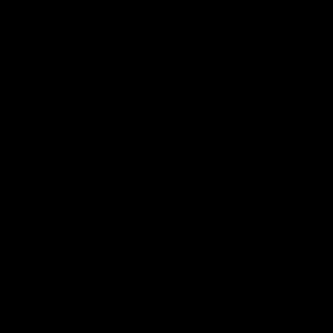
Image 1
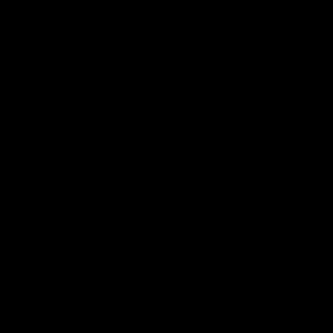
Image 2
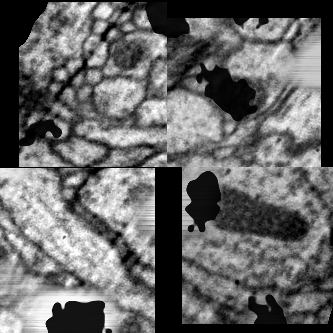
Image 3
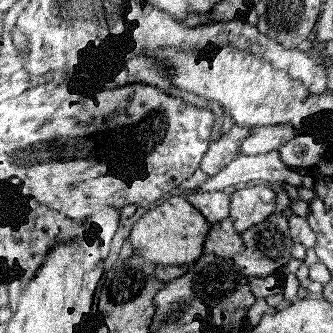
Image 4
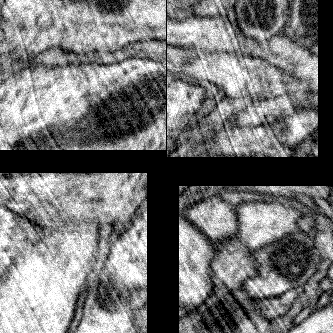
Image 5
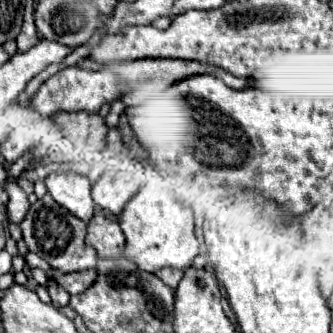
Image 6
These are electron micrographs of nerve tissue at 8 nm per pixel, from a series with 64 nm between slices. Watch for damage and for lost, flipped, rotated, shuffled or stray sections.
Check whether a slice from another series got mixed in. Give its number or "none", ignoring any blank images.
none

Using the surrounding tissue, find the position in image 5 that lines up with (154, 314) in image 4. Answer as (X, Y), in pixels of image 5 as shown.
(140, 332)

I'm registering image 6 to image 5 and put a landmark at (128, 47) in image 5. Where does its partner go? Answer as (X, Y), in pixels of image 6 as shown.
(218, 68)

